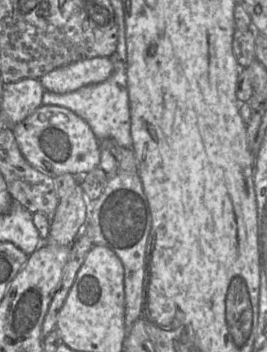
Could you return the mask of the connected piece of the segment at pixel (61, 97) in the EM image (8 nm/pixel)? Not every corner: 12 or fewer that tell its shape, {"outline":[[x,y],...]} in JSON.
{"outline":[[126,63],[42,104],[68,108],[99,140],[133,148]]}

